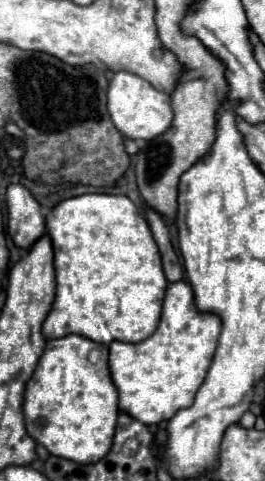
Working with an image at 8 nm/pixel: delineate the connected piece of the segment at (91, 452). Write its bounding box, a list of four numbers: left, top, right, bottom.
[23,334,119,464]

